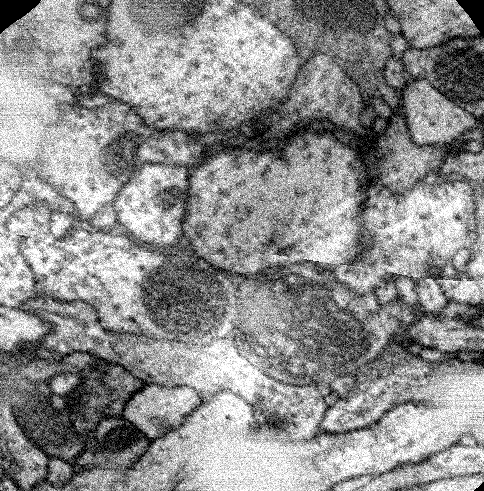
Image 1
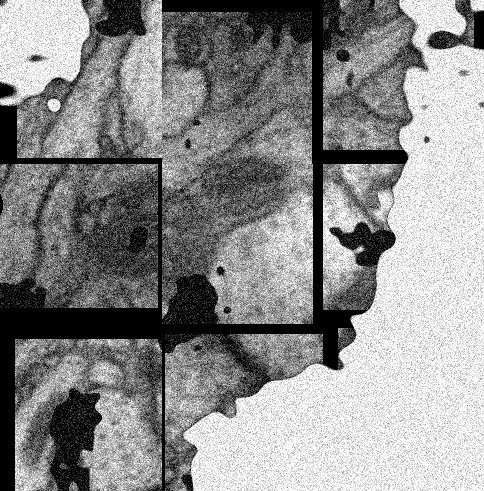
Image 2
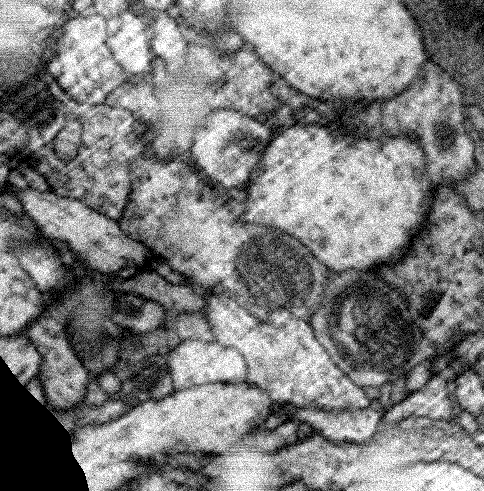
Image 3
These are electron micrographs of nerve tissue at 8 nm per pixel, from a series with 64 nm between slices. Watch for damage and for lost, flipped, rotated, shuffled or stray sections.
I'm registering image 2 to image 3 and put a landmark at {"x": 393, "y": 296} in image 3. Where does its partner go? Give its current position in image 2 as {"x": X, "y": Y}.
{"x": 168, "y": 282}

